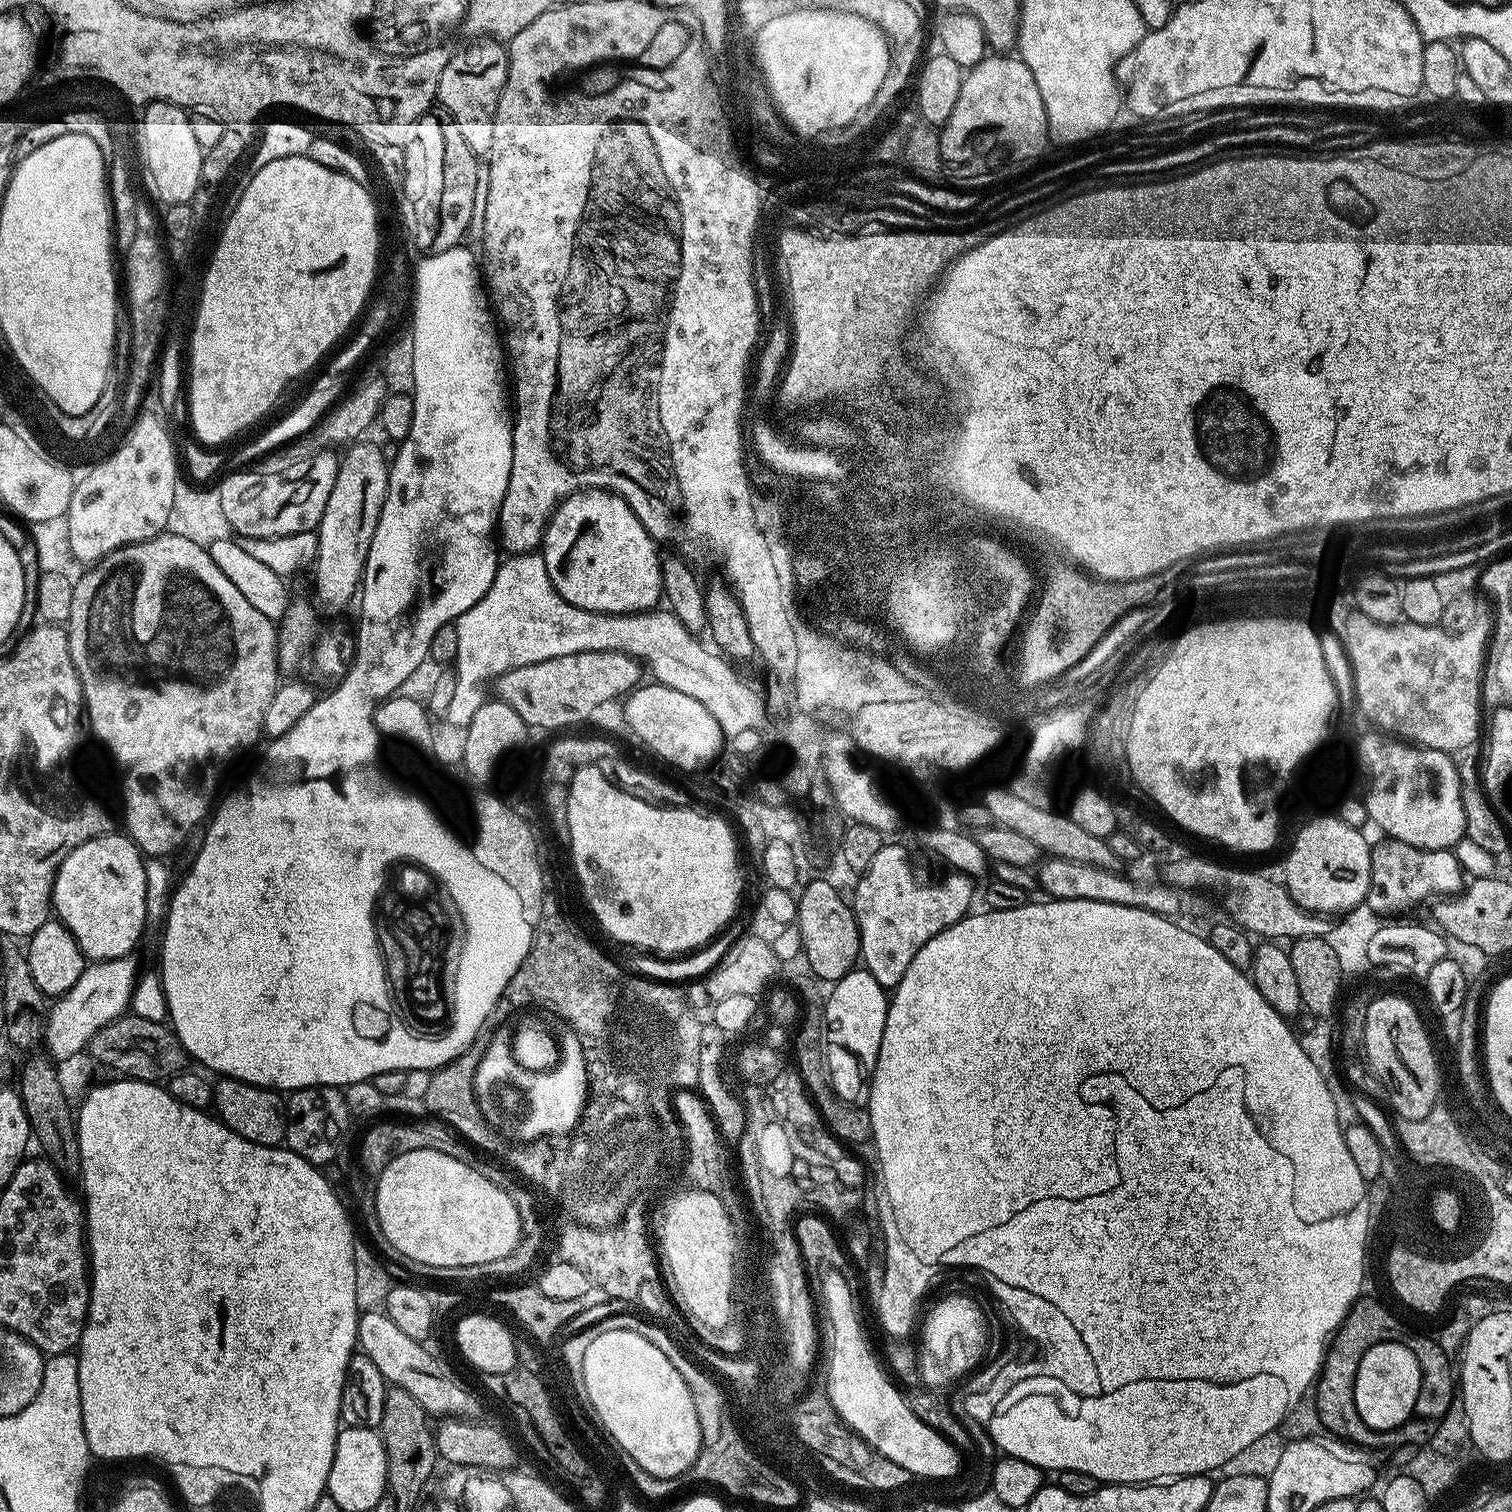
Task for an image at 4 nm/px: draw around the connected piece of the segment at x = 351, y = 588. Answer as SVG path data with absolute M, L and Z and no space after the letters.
M356 442L343 453L338 470L338 478L334 478L334 490L330 490L330 502L326 502L326 510L322 514L322 522L318 529L316 541L316 600L321 609L328 612L340 612L348 603L355 601L358 589L364 579L366 558L370 554L370 542L374 538L374 530L378 530L378 518L382 514L382 506L388 493L389 461L384 459L384 449L378 443L364 444Z

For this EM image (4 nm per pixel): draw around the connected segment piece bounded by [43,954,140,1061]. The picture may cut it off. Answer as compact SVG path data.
M129 954L120 959L93 961L85 965L74 986L53 1003L53 1008L51 1005L45 1019L43 1043L55 1061L83 1053L90 1038L102 1026L116 1020L129 1009L140 973L140 966L134 957Z

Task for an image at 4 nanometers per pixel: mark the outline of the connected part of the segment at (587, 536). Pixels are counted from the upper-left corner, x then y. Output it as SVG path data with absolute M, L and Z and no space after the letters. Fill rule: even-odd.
M590 488L582 492L576 492L573 496L567 496L557 506L548 520L548 525L544 527L544 539L542 541L542 555L546 562L546 574L550 574L550 582L554 586L554 590L558 590L558 594L566 602L570 602L582 610L605 612L606 614L646 612L655 609L659 605L656 603L661 603L664 590L662 574L660 573L662 558L660 554L656 554L656 548L658 549L657 541L653 540L651 534L642 526L642 522L636 517L634 510L630 510L628 503L622 497L615 496L613 492L605 492L603 488Z

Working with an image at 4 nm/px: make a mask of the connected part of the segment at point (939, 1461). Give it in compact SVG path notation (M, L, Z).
M828 1272L820 1284L820 1292L824 1295L824 1312L828 1315L828 1332L832 1337L828 1340L828 1384L826 1391L833 1410L840 1415L840 1420L847 1428L857 1432L875 1452L880 1452L890 1462L898 1462L898 1466L908 1470L922 1480L951 1481L961 1475L961 1449L954 1445L942 1433L922 1422L908 1405L905 1393L902 1394L888 1381L886 1373L880 1369L868 1340L864 1337L864 1328L860 1325L860 1316L856 1313L856 1300L852 1297L852 1288L846 1277L838 1272Z

